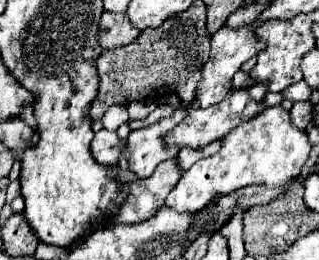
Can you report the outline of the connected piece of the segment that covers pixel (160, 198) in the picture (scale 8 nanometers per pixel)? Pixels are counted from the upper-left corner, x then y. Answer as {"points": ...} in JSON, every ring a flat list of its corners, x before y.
{"points":[[169,159,155,169,155,175,143,181,129,183,131,185,129,199,121,205,121,211,107,225,141,223,151,219,163,207,165,197,175,189,181,177,183,171,179,169,177,159]]}

